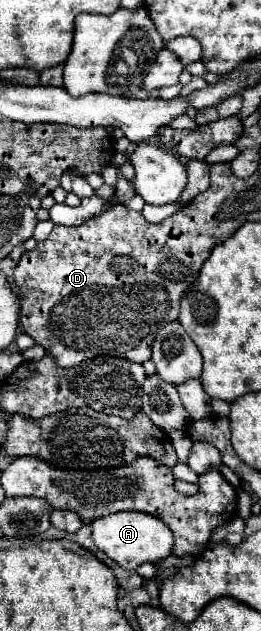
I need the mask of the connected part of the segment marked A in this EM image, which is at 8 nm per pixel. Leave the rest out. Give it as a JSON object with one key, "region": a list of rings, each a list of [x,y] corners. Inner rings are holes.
{"region":[[[114,512],[90,524],[94,544],[126,570],[136,570],[144,562],[160,562],[172,554],[172,530],[158,516],[148,516],[146,512]]]}

